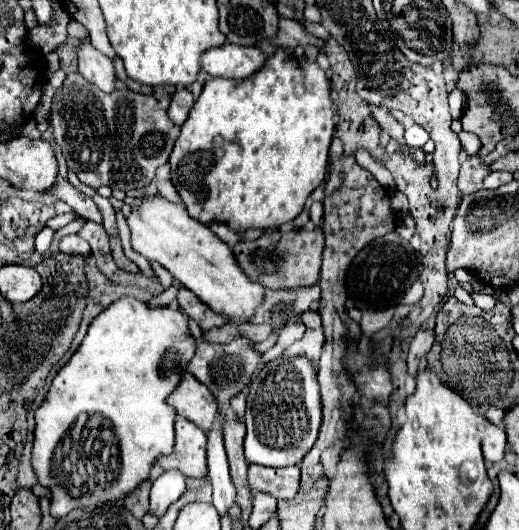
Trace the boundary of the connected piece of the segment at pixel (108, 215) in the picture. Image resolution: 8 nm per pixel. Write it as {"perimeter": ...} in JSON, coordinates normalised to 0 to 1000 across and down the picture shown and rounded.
{"perimeter":[[[183,370],[179,377],[195,392],[195,400],[198,400],[198,430],[206,438],[206,445],[210,449],[229,445],[229,430],[225,430],[225,419],[222,419],[222,392],[214,389],[214,381],[206,374],[195,374],[195,370]]]}

